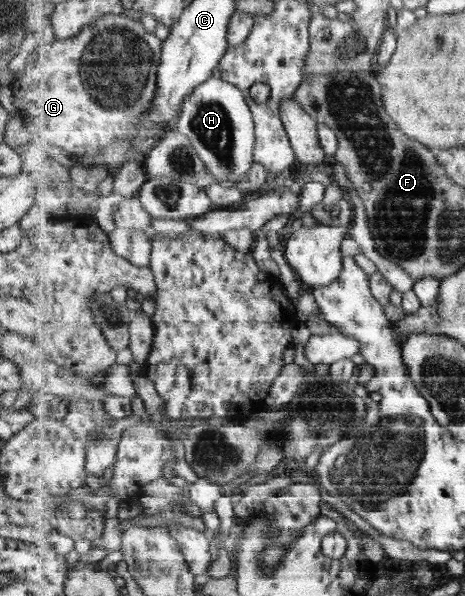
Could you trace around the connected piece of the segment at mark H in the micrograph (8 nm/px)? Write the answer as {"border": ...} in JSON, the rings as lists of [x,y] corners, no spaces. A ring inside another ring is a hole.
{"border":[[[215,76],[185,99],[181,116],[173,127],[191,140],[198,156],[217,181],[241,184],[254,163],[256,134],[252,110],[238,86]]]}

